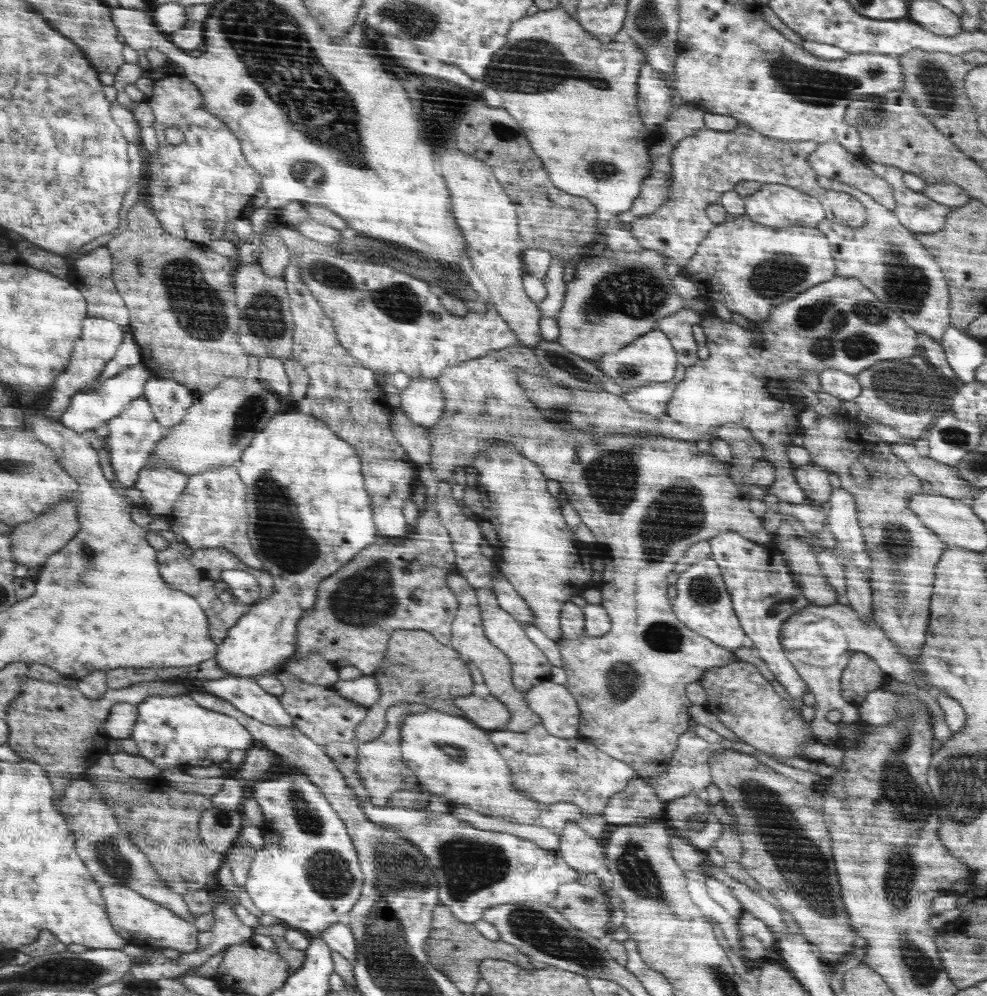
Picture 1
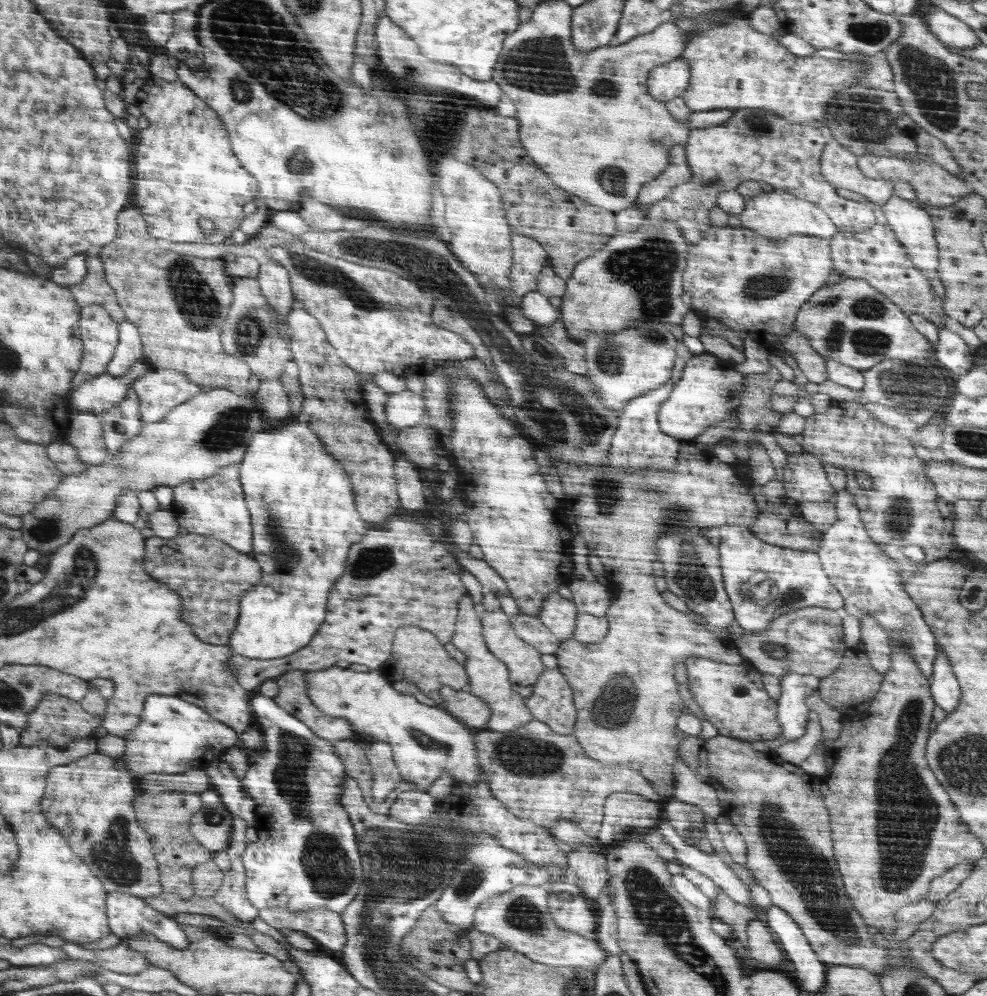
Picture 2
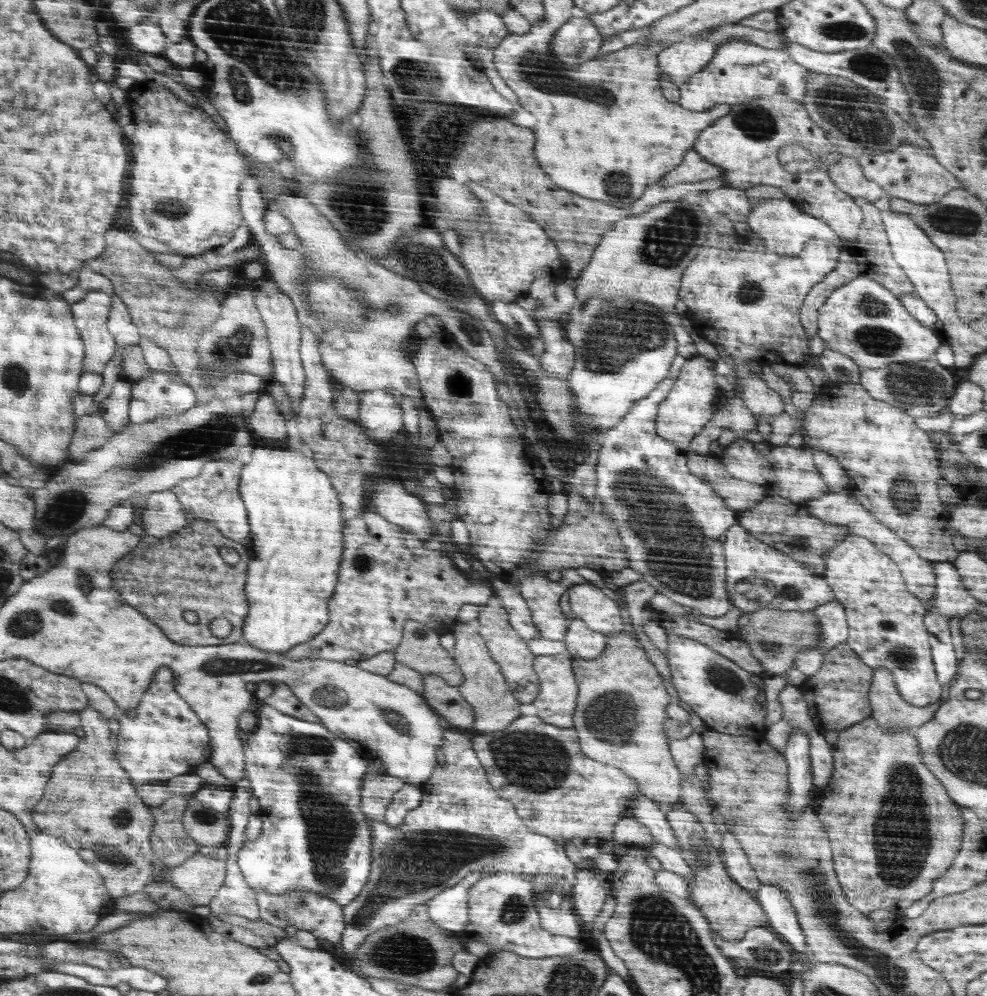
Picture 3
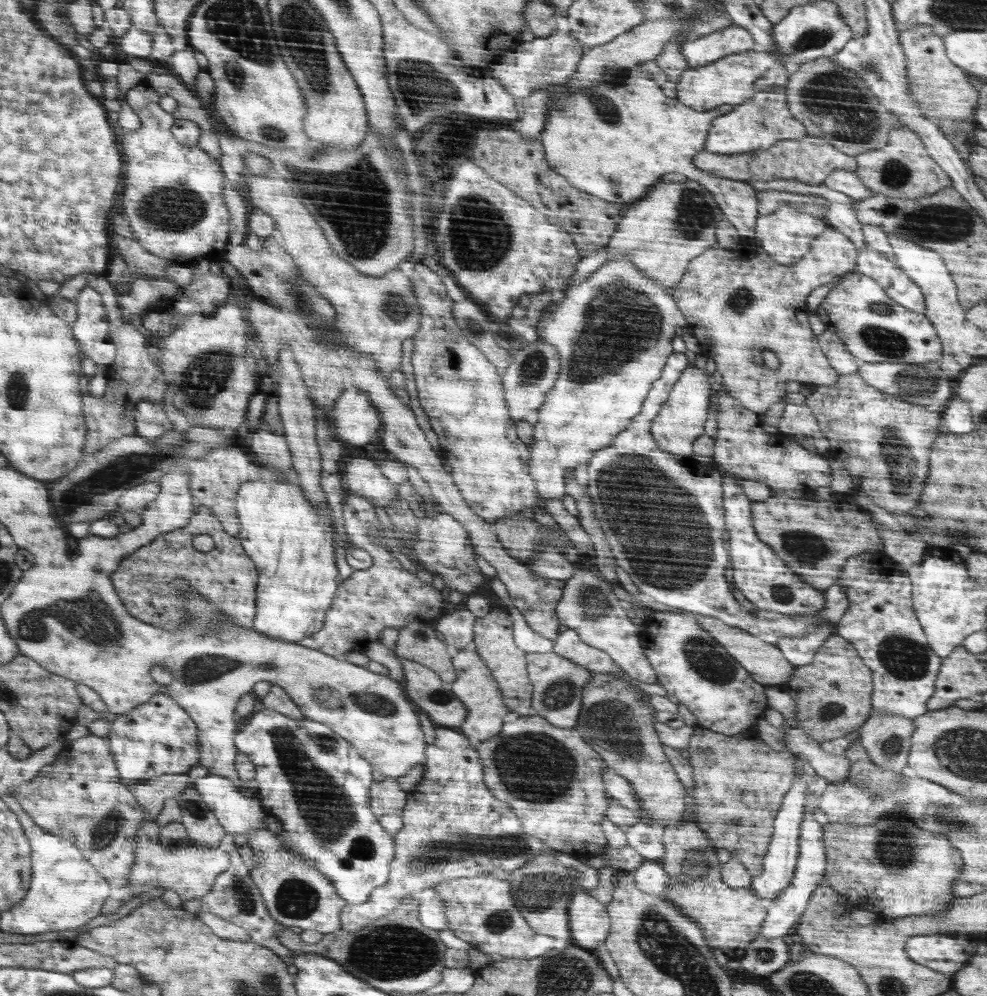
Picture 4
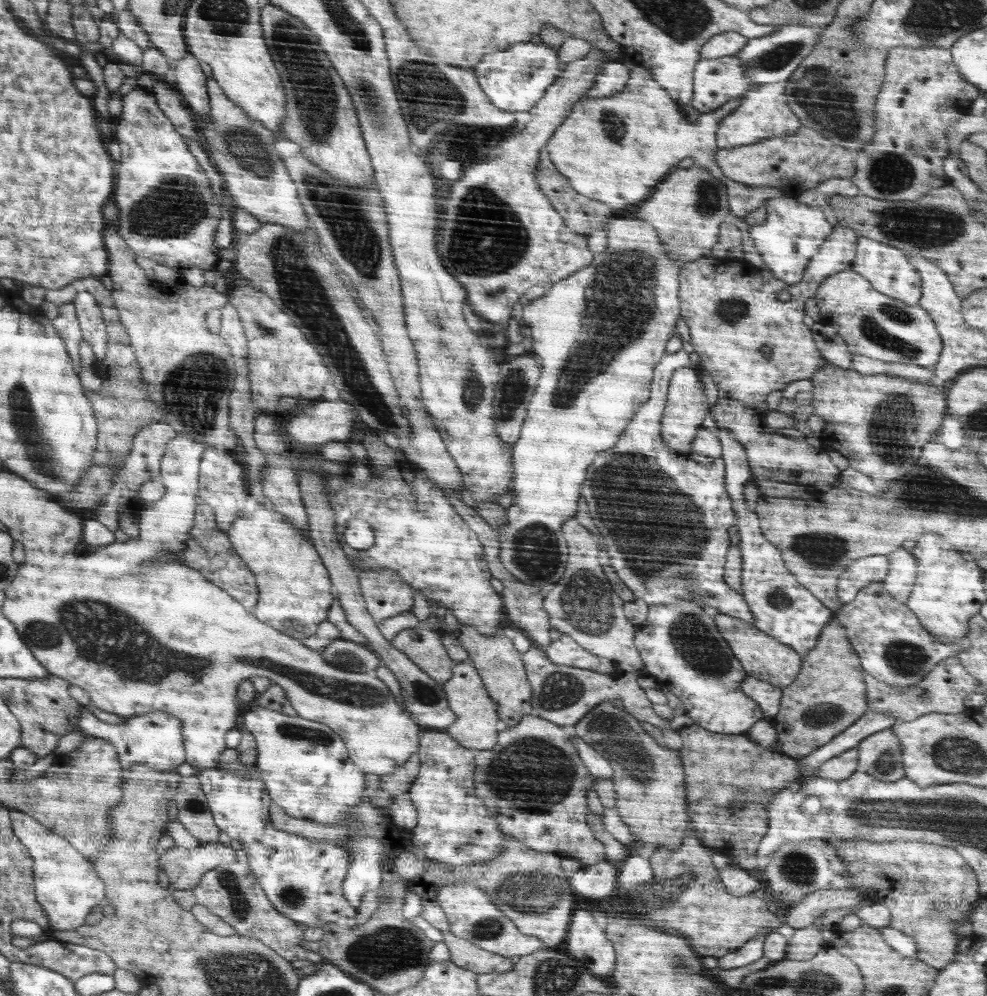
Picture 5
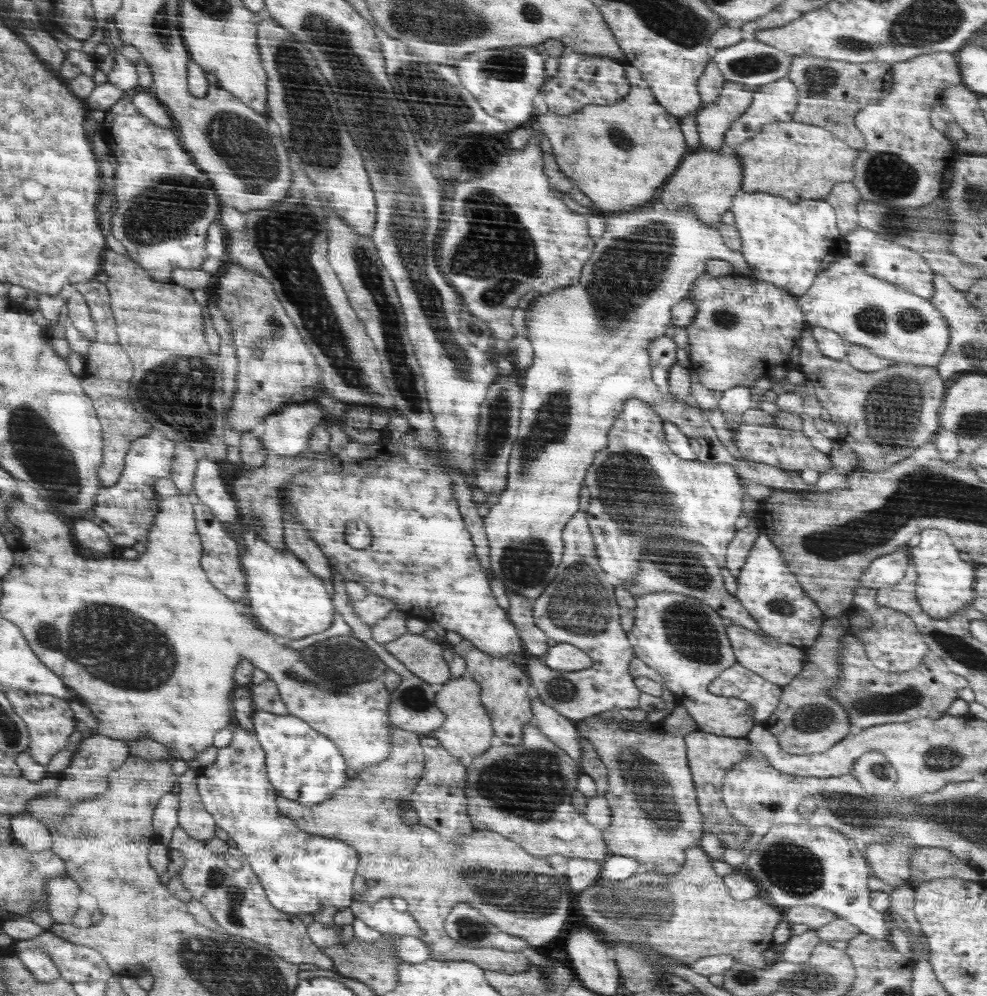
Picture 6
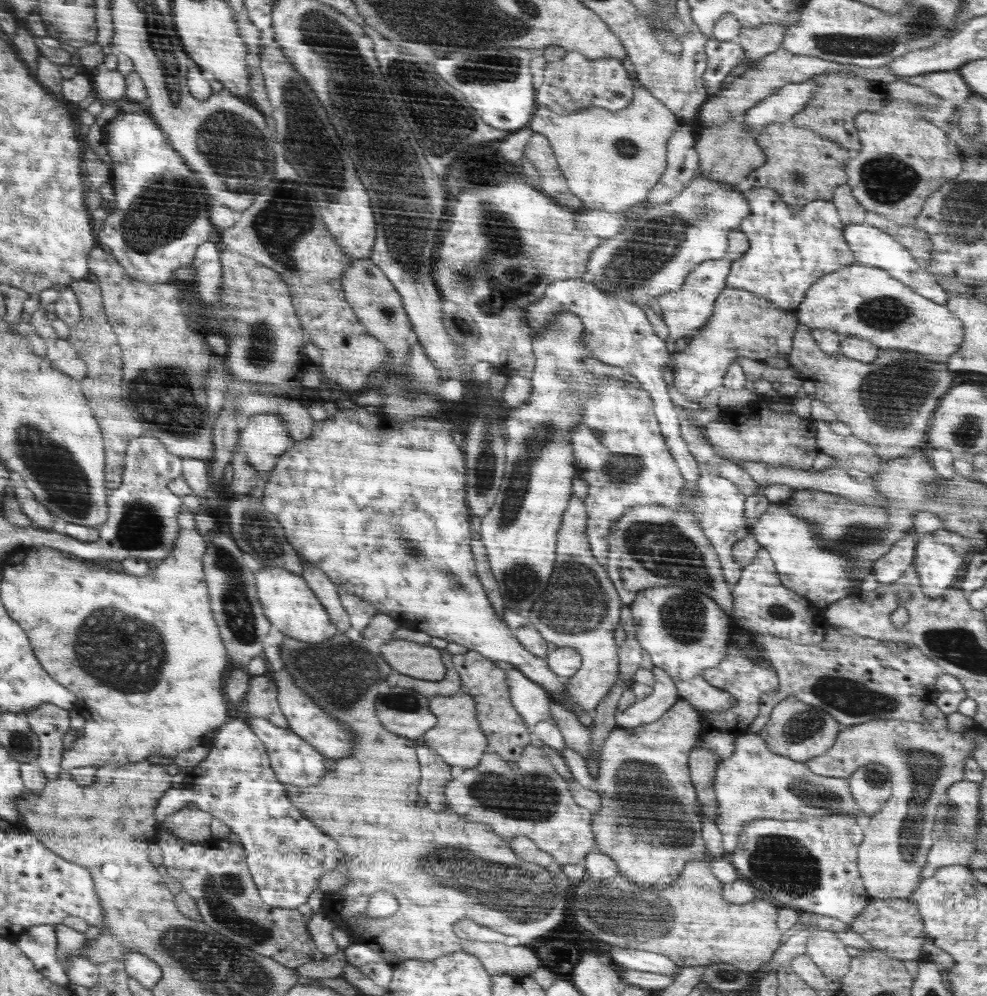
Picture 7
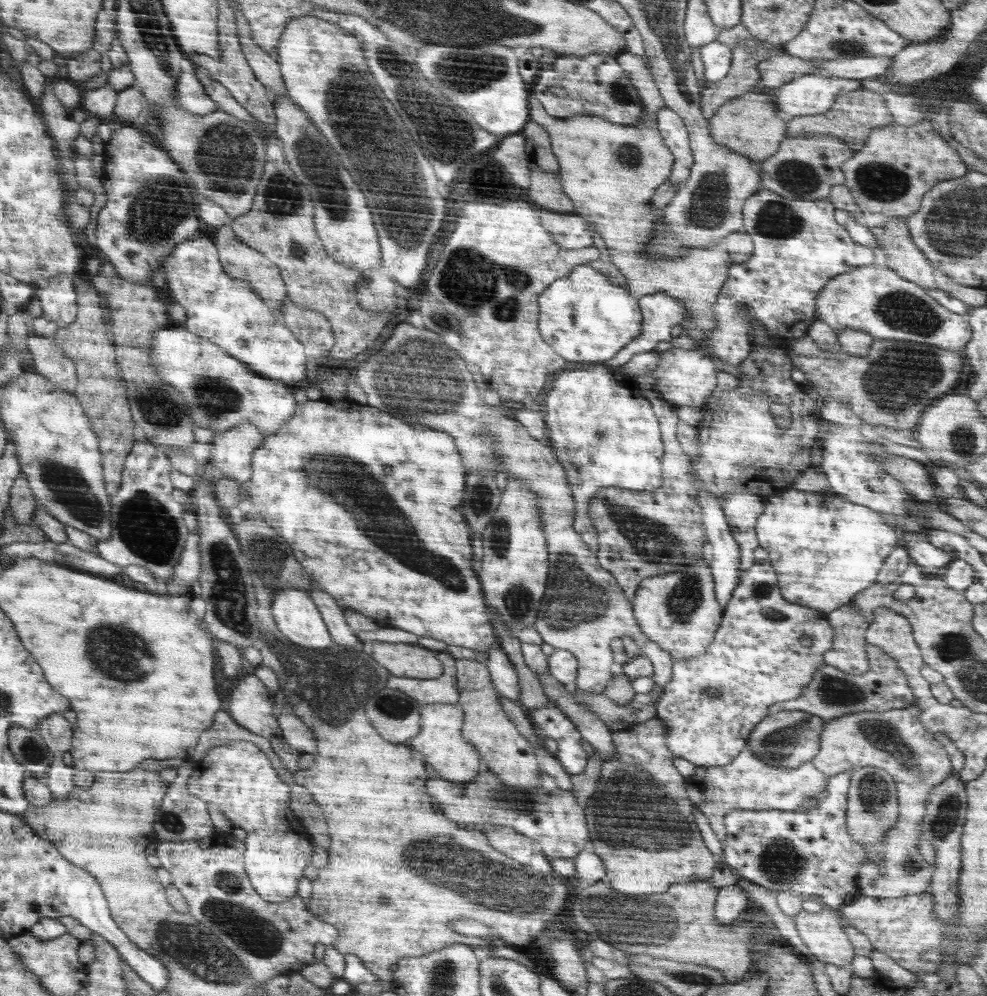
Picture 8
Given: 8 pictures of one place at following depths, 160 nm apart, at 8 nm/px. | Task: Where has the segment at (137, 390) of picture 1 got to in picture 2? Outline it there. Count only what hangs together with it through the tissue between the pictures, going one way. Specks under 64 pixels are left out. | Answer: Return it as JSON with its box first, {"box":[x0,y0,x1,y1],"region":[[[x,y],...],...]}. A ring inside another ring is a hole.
{"box":[72,360,149,414],"region":[[[142,360],[134,364],[132,370],[124,376],[112,376],[106,373],[85,382],[72,393],[75,412],[81,410],[102,414],[110,410],[115,404],[120,404],[128,398],[136,381],[149,370],[148,363]]]}

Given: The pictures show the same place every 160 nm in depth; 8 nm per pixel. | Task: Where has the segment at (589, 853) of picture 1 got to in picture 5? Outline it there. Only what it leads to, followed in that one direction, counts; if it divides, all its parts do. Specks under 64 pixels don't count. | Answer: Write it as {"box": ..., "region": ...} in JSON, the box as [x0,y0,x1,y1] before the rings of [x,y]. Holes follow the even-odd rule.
{"box":[564,908,615,980],"region":[[[574,908],[568,925],[564,950],[580,961],[586,970],[600,980],[615,974],[614,943],[607,937],[590,910]]]}

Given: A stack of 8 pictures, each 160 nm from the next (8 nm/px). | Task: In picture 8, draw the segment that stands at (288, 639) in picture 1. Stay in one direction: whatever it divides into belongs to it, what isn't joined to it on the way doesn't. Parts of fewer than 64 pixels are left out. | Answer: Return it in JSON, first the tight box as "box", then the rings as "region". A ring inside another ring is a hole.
{"box":[271,585,334,649],"region":[[[290,585],[277,590],[272,597],[271,612],[278,630],[287,636],[294,645],[305,646],[314,649],[328,649],[334,642],[331,633],[327,630],[327,624],[323,622],[315,601],[307,591],[293,589]]]}

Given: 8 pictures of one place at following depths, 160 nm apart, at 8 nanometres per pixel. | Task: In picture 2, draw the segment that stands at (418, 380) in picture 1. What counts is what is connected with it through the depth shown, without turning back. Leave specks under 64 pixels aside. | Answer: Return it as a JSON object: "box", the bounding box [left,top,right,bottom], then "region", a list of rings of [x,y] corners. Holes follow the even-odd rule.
{"box":[385,389,426,430],"region":[[[408,389],[391,394],[387,397],[385,405],[386,424],[398,430],[416,426],[423,420],[426,410],[421,394],[415,394]]]}

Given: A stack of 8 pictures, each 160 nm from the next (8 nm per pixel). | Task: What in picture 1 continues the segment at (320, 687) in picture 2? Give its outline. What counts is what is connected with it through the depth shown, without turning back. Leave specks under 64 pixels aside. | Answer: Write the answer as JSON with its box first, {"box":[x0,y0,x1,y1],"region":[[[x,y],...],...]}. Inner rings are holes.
{"box":[333,674,608,838],"region":[[[374,674],[362,675],[352,680],[339,680],[333,688],[342,698],[359,704],[366,710],[370,709],[372,705],[378,704],[382,694],[378,678]],[[434,709],[407,714],[400,727],[402,762],[414,771],[420,787],[430,794],[444,796],[447,800],[476,810],[480,814],[503,818],[520,824],[544,826],[557,835],[564,832],[568,824],[576,824],[592,838],[604,837],[608,824],[600,815],[588,817],[579,806],[571,802],[555,802],[543,805],[521,793],[515,787],[511,768],[498,752],[498,747],[488,738],[486,729],[478,728],[466,718],[452,716]]]}

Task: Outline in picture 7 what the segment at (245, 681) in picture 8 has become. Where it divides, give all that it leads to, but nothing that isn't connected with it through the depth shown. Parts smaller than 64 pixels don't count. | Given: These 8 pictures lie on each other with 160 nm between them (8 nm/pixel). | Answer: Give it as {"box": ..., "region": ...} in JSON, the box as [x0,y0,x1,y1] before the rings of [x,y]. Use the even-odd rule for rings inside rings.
{"box":[238,673,289,728],"region":[[[269,673],[252,676],[244,701],[238,706],[239,718],[249,720],[252,717],[268,719],[276,726],[289,728],[288,721],[277,701],[277,684]]]}

